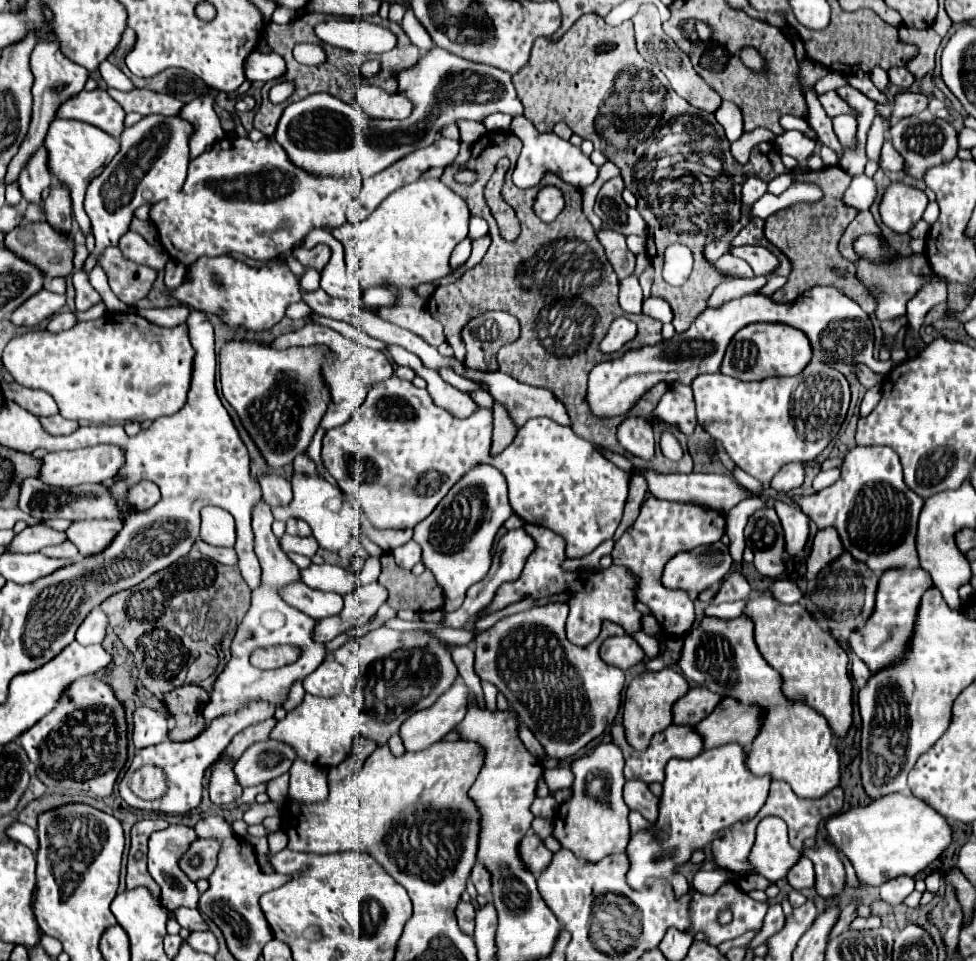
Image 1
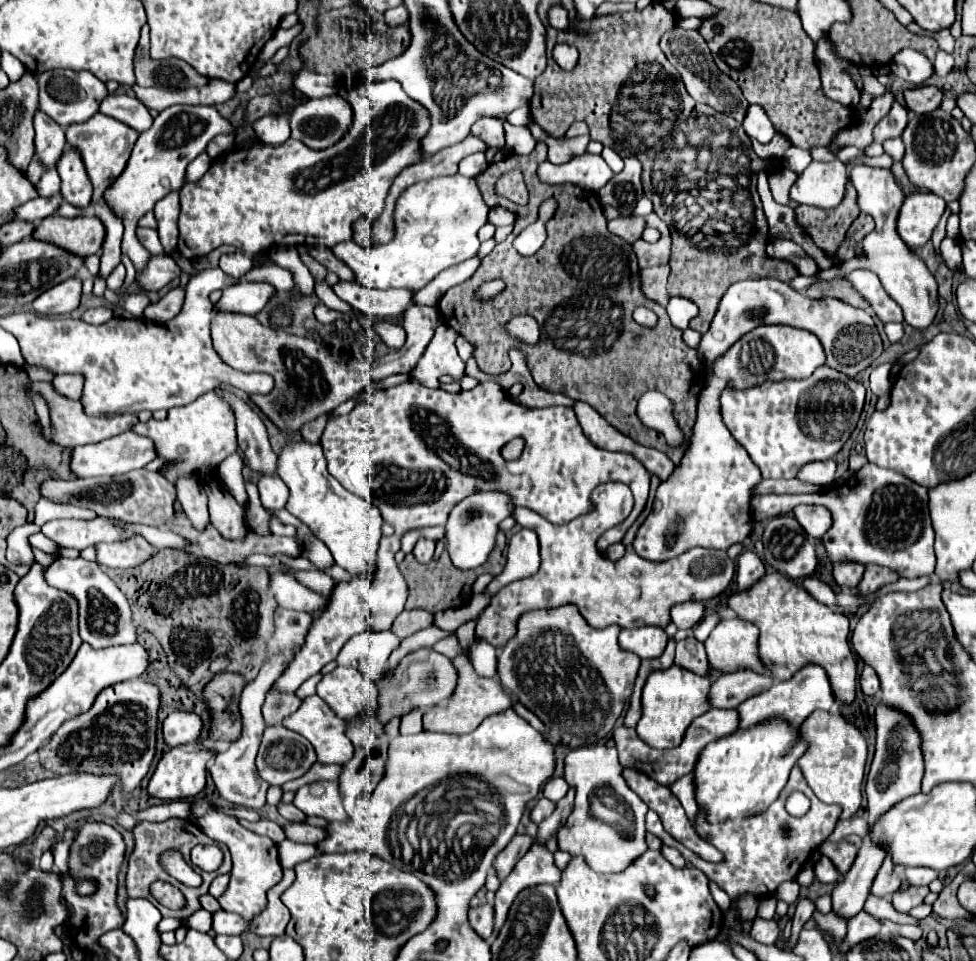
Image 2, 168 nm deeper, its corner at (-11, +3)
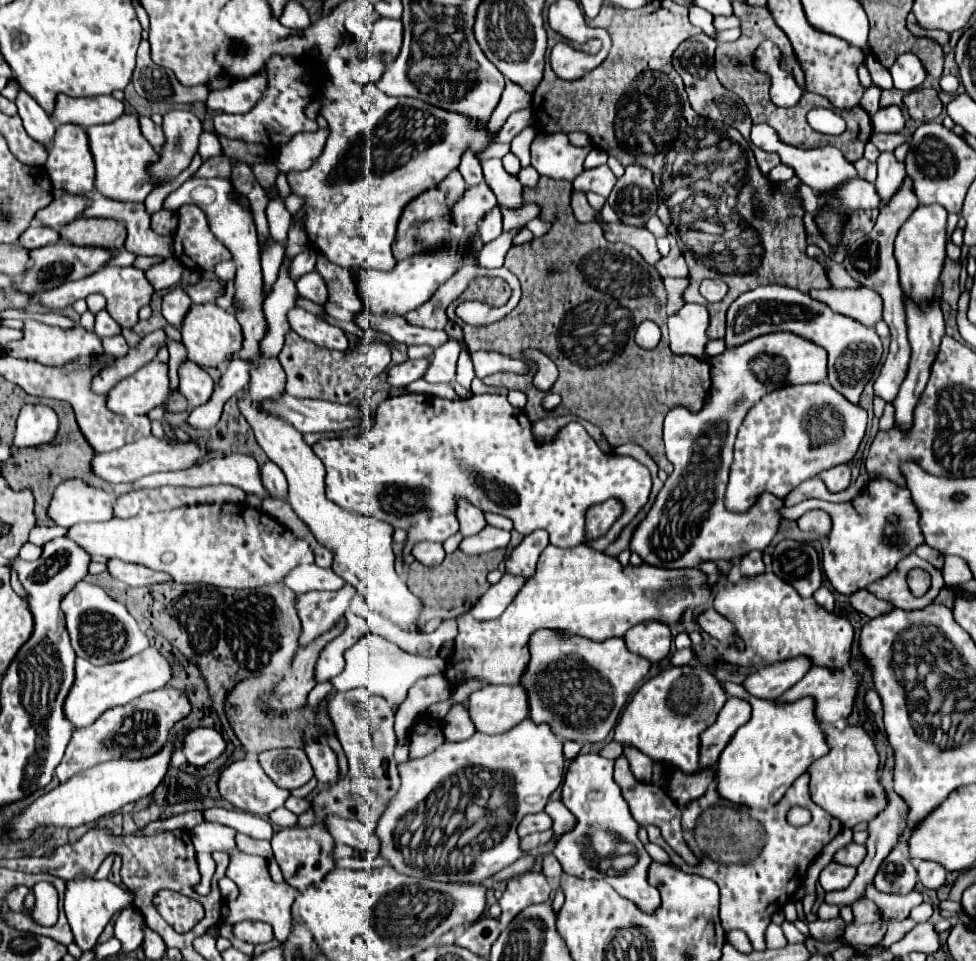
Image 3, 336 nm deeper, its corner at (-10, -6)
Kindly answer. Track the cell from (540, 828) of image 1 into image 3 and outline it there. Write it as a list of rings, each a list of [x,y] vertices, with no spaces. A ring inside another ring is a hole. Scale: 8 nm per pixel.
[[[546,854],[542,872],[544,872],[546,878],[560,878],[562,876],[562,866],[560,866],[560,862],[552,854]]]

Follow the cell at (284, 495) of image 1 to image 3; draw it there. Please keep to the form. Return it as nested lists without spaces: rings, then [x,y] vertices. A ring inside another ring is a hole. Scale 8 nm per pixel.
[[[186,360],[180,366],[178,374],[180,374],[180,392],[192,402],[192,406],[202,406],[206,404],[206,400],[210,400],[214,380],[202,366]]]

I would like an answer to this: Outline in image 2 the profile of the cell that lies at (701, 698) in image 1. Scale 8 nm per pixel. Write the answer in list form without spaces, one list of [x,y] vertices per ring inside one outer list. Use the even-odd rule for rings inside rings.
[[[751,669],[725,673],[711,685],[709,703],[717,709],[735,709],[737,705],[741,705],[741,701],[769,689],[769,685],[773,683],[775,679],[769,673],[761,675]]]

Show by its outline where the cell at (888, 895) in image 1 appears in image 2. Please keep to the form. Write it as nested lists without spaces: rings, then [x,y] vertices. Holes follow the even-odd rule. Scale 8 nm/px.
[[[907,867],[905,877],[913,885],[929,885],[933,879],[937,879],[937,871],[929,867]]]

